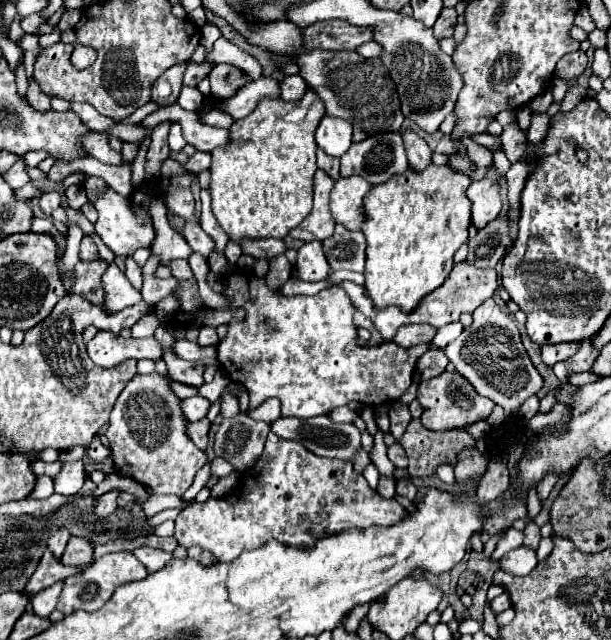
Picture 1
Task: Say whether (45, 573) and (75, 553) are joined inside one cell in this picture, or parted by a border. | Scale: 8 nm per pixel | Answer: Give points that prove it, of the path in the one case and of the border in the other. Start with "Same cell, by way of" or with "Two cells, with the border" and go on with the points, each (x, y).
Two cells, with the border (60, 559), (61, 563), (63, 563), (63, 565), (67, 567), (83, 567), (83, 565), (92, 564)

